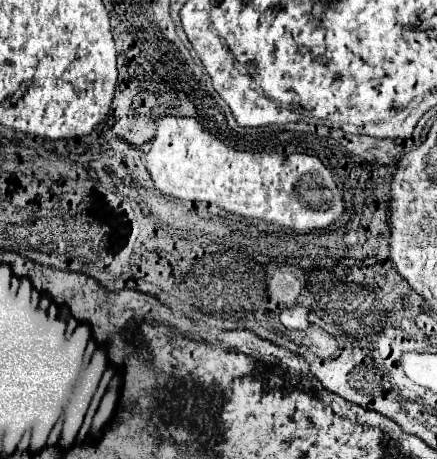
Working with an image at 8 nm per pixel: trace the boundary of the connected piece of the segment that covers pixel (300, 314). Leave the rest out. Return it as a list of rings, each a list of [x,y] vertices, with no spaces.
[[[294,305],[294,307],[284,307],[278,315],[280,323],[286,329],[306,329],[308,323],[308,309],[302,305]]]

